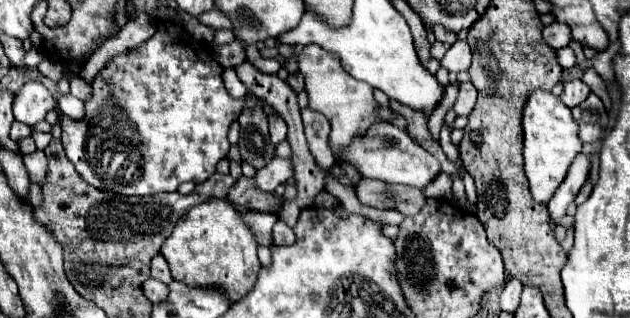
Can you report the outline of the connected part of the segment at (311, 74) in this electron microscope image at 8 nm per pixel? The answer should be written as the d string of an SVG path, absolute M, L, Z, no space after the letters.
M307 44L299 54L299 72L305 78L309 108L321 112L331 122L329 146L333 152L341 154L351 144L351 138L357 138L359 134L367 134L367 130L375 122L383 122L377 116L379 104L373 98L373 88L367 82L359 82L351 78L351 74L343 70L337 54L331 54L317 44Z

